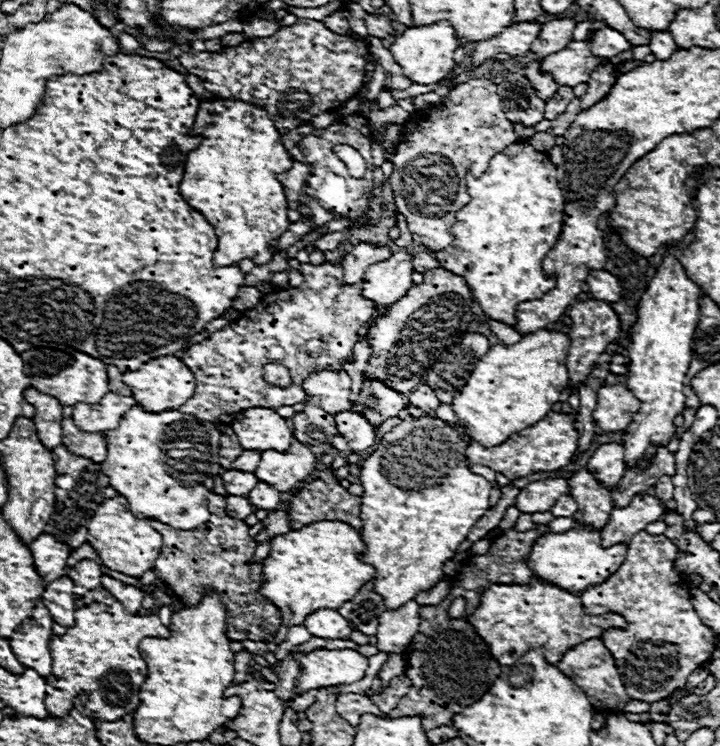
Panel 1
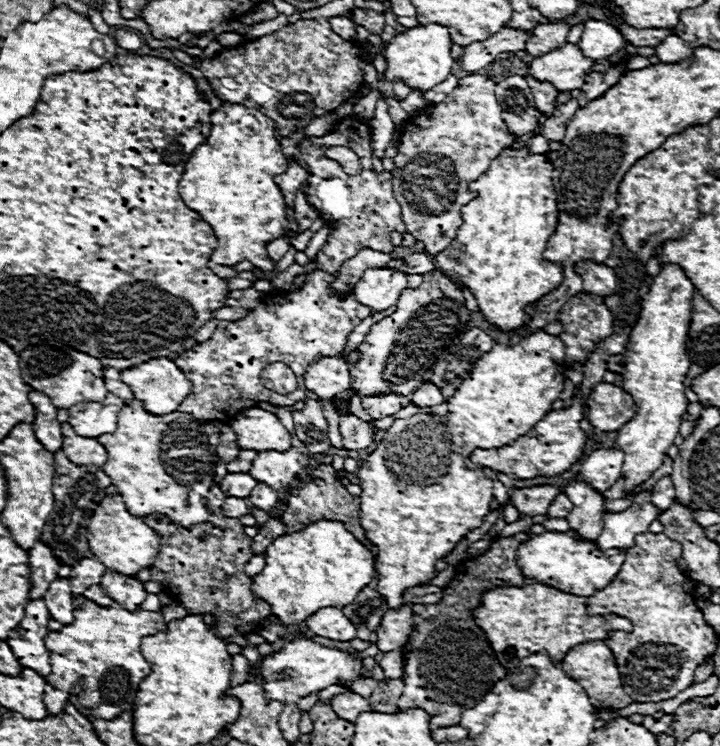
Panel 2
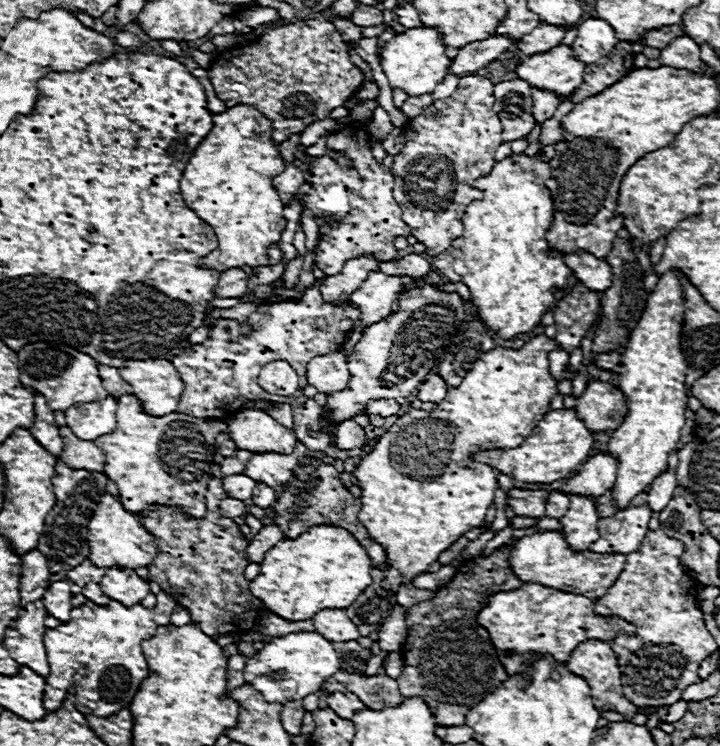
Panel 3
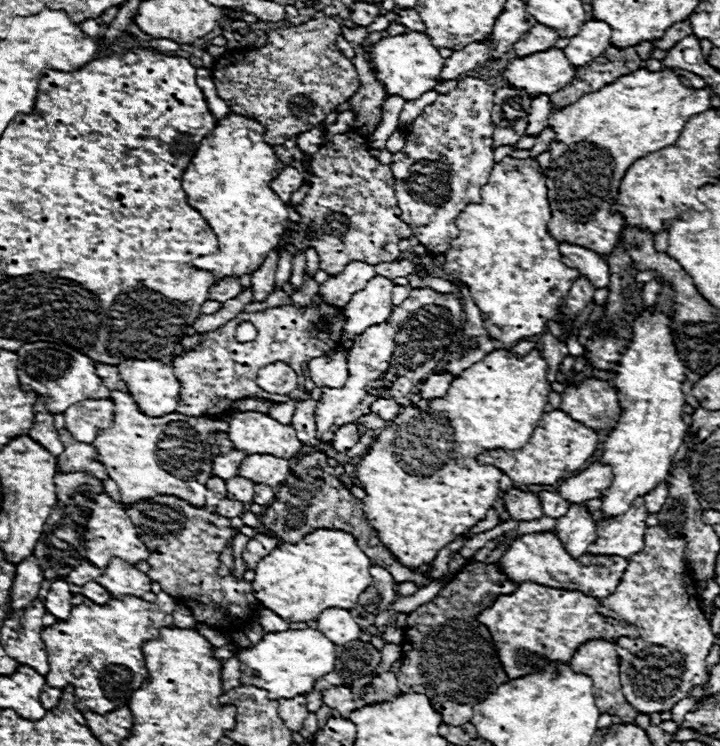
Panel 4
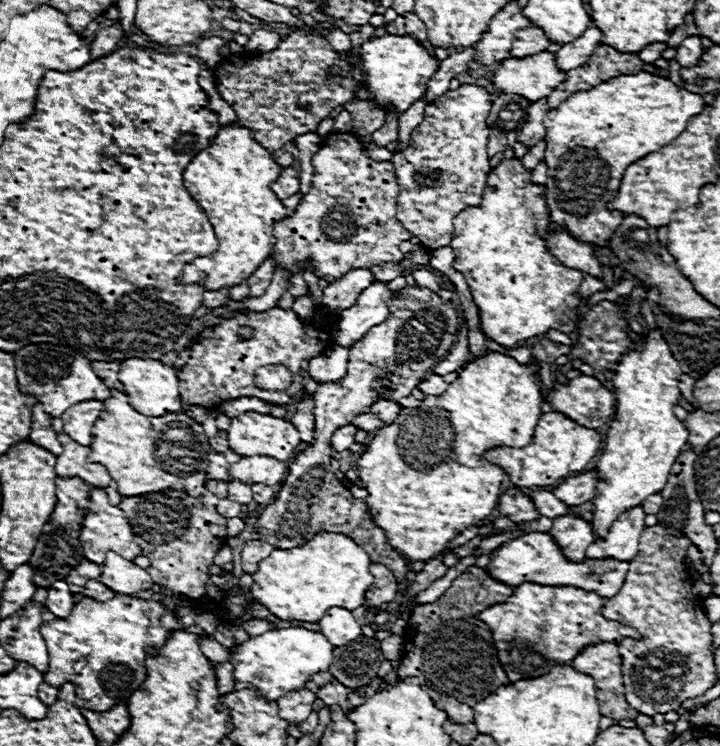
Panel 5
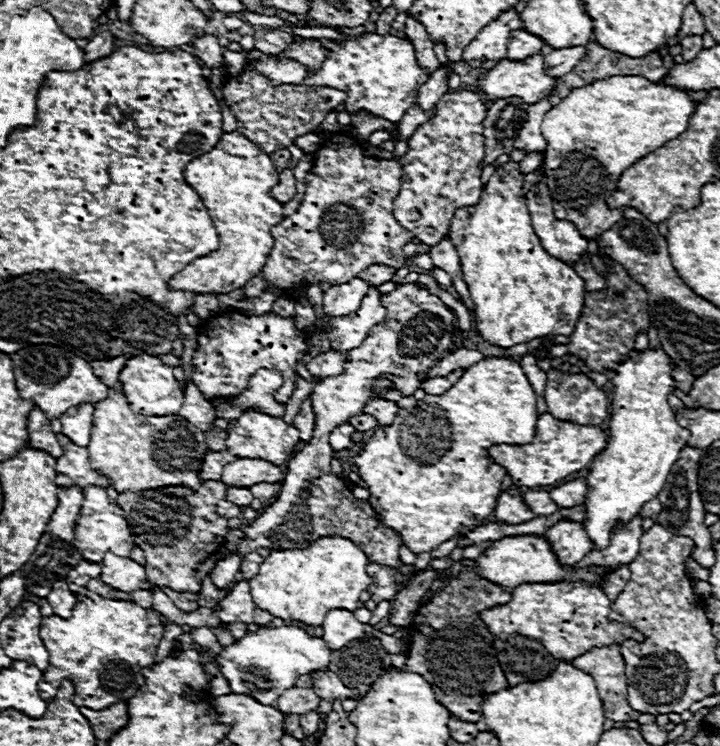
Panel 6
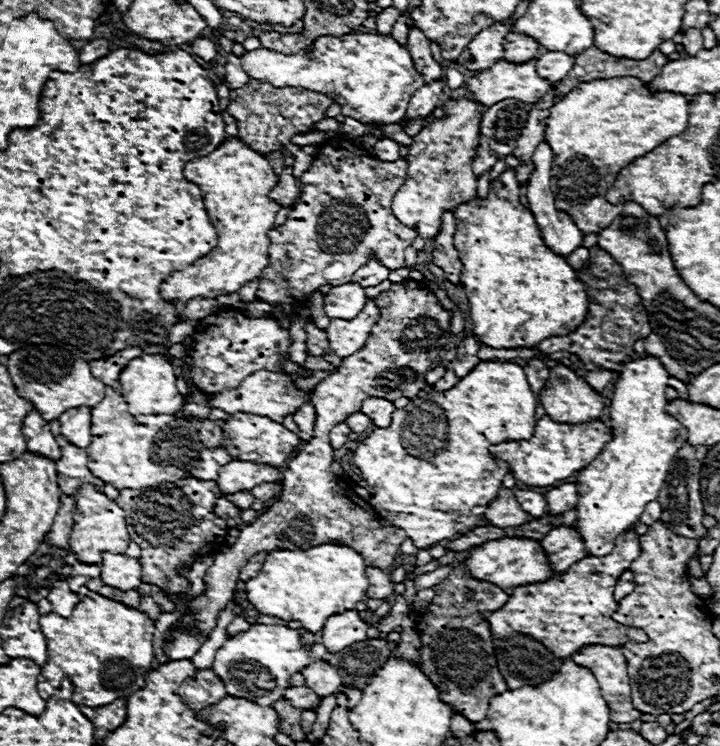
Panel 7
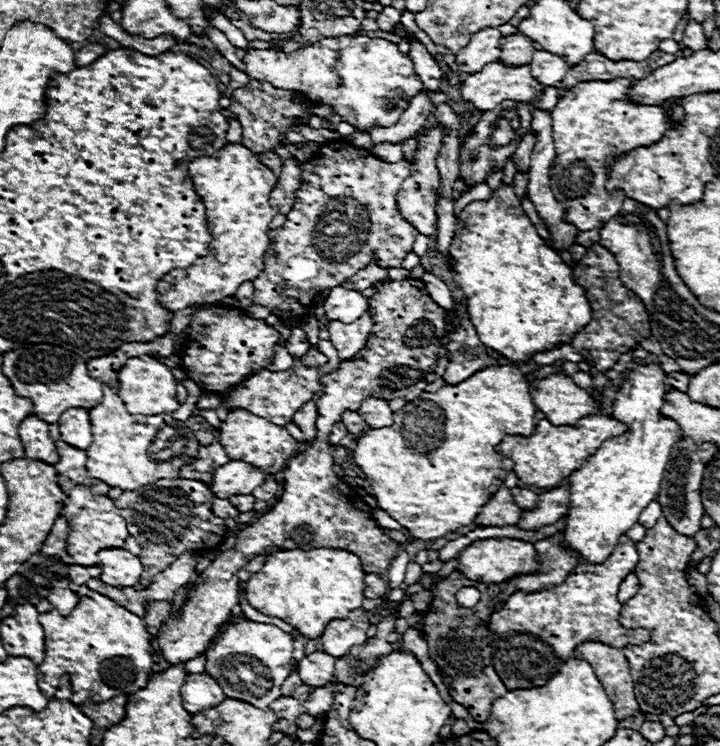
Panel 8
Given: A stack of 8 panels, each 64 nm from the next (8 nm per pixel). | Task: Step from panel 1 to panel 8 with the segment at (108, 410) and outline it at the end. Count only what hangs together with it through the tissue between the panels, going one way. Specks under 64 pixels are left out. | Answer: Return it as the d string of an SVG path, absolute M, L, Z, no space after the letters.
M70 408L64 412L58 420L60 428L60 440L78 448L86 450L92 444L92 432L90 432L90 418L86 408Z

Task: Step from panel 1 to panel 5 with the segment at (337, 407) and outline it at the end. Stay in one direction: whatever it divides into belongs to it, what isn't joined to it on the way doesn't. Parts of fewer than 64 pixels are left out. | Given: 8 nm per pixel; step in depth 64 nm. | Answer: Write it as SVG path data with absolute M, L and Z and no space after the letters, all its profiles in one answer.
M328 348L328 352L322 352L320 356L312 358L308 364L308 374L318 382L328 382L328 380L342 380L346 374L346 364L348 364L348 348Z

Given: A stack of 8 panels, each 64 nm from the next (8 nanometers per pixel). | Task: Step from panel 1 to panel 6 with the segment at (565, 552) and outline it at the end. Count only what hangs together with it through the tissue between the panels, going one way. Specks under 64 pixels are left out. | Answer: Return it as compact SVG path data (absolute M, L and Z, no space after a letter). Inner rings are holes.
M504 536L502 540L496 540L490 548L486 548L474 562L476 562L474 570L482 578L502 586L504 590L514 590L516 586L526 582L556 582L556 580L594 582L594 570L574 572L570 566L560 566L546 538L538 538L538 536ZM628 566L626 568L616 568L616 572L610 572L606 576L606 582L604 582L604 592L608 594L608 598L616 600L620 596L620 592L626 588L628 580L630 580Z

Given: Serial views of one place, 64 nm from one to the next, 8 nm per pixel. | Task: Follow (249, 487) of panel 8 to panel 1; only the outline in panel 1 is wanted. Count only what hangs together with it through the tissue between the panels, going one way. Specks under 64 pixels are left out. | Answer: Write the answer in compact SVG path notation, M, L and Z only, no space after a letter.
M294 438L288 452L276 450L264 452L260 456L254 476L280 492L288 492L298 482L302 482L314 470L314 466L316 466L314 454Z

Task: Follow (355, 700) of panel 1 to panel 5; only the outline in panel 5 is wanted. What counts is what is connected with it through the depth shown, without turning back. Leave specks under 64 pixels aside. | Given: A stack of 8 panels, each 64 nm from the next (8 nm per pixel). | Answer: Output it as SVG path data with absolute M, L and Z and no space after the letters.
M334 678L332 682L324 684L324 686L316 692L316 696L318 696L320 700L324 700L328 706L338 704L338 706L348 714L348 712L352 710L350 702L348 702L348 694L350 694L350 692L352 692L350 688L346 688L344 684L340 684L340 682Z

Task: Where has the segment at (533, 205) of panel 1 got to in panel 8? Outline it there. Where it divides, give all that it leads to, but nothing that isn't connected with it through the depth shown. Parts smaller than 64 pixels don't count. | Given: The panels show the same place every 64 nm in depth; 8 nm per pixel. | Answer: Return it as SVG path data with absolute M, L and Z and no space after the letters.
M502 184L488 200L472 202L462 210L448 252L454 260L454 280L468 298L468 314L478 338L510 362L528 362L536 352L554 350L560 344L572 342L592 320L592 308L584 288L574 284L572 268L538 236L512 186Z

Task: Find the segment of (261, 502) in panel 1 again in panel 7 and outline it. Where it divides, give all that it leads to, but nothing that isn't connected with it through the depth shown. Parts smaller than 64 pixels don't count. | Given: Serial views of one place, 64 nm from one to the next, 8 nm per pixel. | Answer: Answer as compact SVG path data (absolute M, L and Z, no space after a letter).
M260 484L260 488L254 488L252 490L252 496L262 500L262 502L268 502L272 498L278 498L282 492L282 486L280 484Z

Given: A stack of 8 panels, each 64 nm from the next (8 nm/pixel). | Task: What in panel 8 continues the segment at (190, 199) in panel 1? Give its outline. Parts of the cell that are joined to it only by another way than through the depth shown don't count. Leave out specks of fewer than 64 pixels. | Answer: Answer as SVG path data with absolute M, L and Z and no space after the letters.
M226 144L216 156L192 160L192 164L188 164L188 176L196 184L196 194L204 200L212 242L208 256L198 258L184 270L168 272L158 282L158 302L172 312L196 304L216 304L226 296L234 296L242 282L252 282L264 270L262 258L270 244L268 224L278 214L276 208L268 204L276 176L242 144Z

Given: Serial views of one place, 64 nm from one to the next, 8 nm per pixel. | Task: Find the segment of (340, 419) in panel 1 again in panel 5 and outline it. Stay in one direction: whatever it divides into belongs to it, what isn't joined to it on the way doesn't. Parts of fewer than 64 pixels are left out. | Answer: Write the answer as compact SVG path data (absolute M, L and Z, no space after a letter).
M346 424L346 426L338 428L338 430L332 434L332 440L330 440L330 446L332 446L332 450L336 450L336 452L348 450L348 448L354 444L356 430L358 430L358 428L354 428L352 424Z

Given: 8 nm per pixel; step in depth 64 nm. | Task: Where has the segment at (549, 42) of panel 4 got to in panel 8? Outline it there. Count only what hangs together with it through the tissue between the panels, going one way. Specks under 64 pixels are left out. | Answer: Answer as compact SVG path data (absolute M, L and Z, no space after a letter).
M512 34L512 36L504 36L500 38L500 62L506 66L524 66L530 64L532 60L532 40L528 40L522 34Z

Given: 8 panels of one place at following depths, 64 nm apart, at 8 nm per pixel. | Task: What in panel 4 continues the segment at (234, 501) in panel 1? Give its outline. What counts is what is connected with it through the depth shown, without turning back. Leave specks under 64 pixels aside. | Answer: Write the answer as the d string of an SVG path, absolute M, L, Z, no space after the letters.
M224 498L224 500L218 504L218 514L226 516L226 518L240 516L244 510L246 510L246 506L244 506L244 504L240 504L240 502L234 502L234 500L228 500L228 498Z

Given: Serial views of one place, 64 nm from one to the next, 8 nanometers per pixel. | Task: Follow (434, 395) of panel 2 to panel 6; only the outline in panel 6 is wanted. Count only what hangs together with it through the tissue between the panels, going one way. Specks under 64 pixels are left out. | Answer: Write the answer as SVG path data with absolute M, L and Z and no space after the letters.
M458 368L454 372L450 372L448 376L442 376L442 378L430 378L430 380L424 380L422 384L422 390L426 394L442 394L444 390L450 390L452 384L456 384L460 380L460 376L464 374L464 368Z

